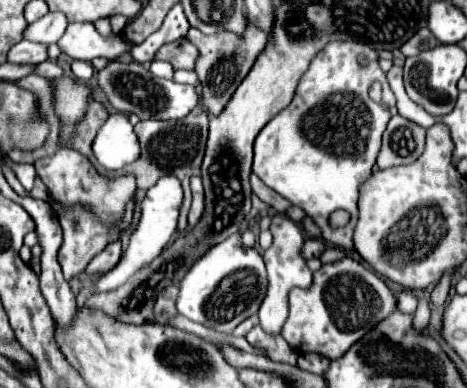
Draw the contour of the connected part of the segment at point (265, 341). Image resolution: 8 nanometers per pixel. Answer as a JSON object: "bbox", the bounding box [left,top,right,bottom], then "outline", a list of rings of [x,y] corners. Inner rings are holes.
{"bbox":[247,325,299,365],"outline":[[[259,325],[253,327],[249,333],[247,333],[247,341],[257,347],[257,349],[263,349],[265,355],[273,361],[281,362],[289,365],[296,365],[299,354],[297,351],[293,351],[292,347],[287,345],[286,341],[283,341],[281,335],[273,335],[273,333],[265,333]]]}

